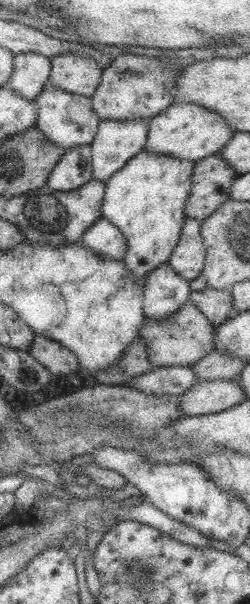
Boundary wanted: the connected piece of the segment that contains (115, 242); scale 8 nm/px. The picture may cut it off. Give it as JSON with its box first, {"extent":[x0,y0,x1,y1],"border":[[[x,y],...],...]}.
{"extent":[83,217,127,261],"border":[[[101,217],[86,230],[83,246],[92,253],[102,254],[110,260],[122,261],[127,252],[126,240],[110,220]]]}

